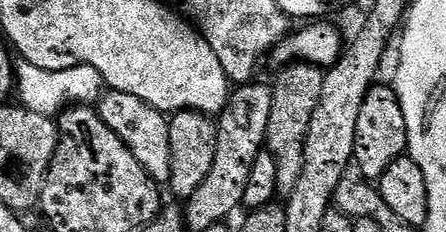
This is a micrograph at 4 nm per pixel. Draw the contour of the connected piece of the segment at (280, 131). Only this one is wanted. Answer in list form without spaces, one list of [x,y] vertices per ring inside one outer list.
[[[295,62],[283,69],[278,83],[273,83],[274,100],[272,116],[268,116],[268,132],[265,149],[276,160],[276,180],[278,194],[289,196],[296,188],[296,180],[300,180],[300,172],[304,172],[304,144],[308,136],[308,124],[312,120],[312,112],[316,112],[316,104],[320,104],[320,88],[323,71],[306,62]]]

